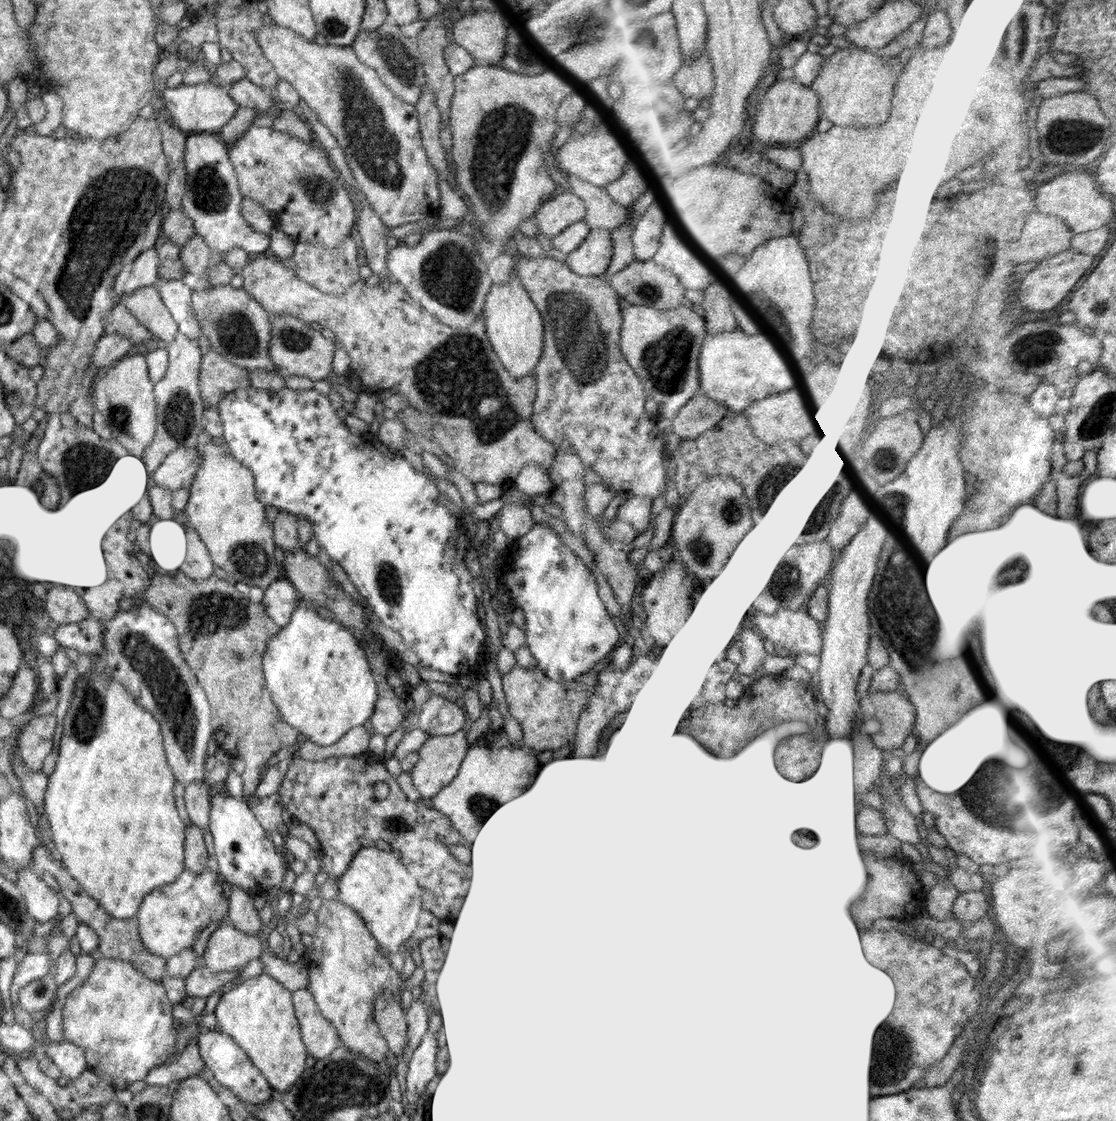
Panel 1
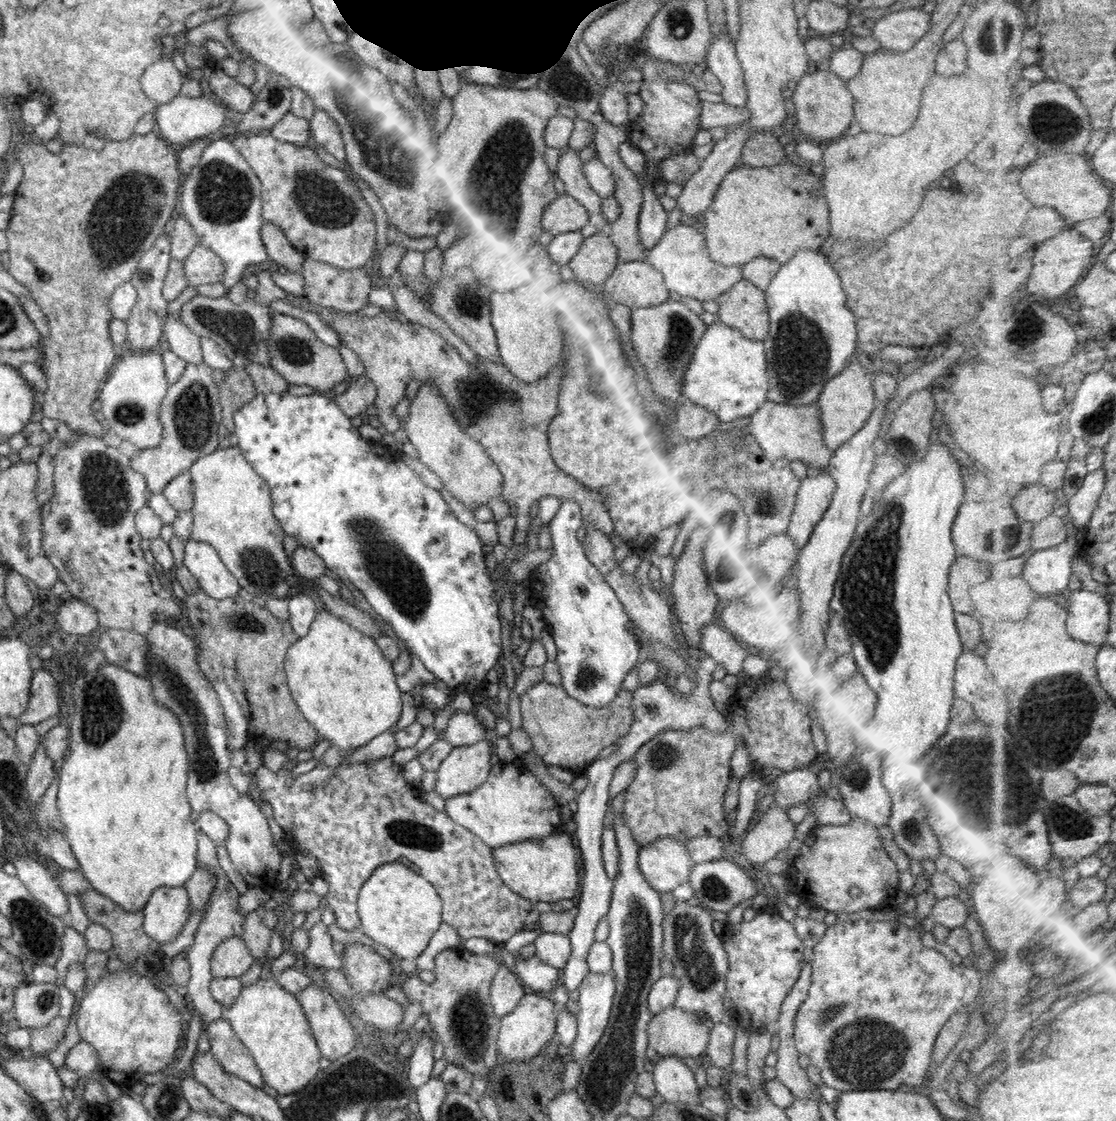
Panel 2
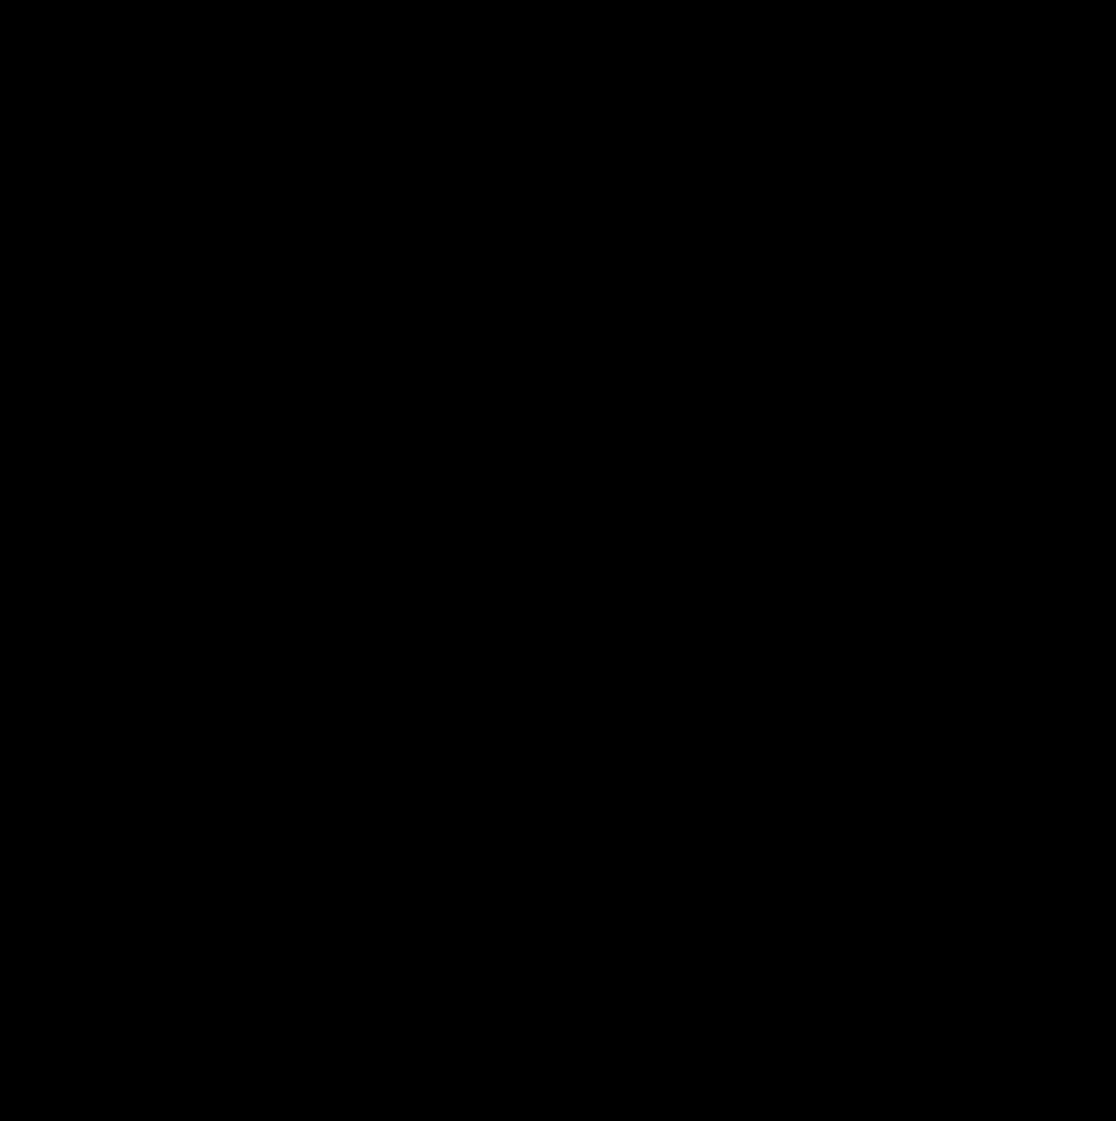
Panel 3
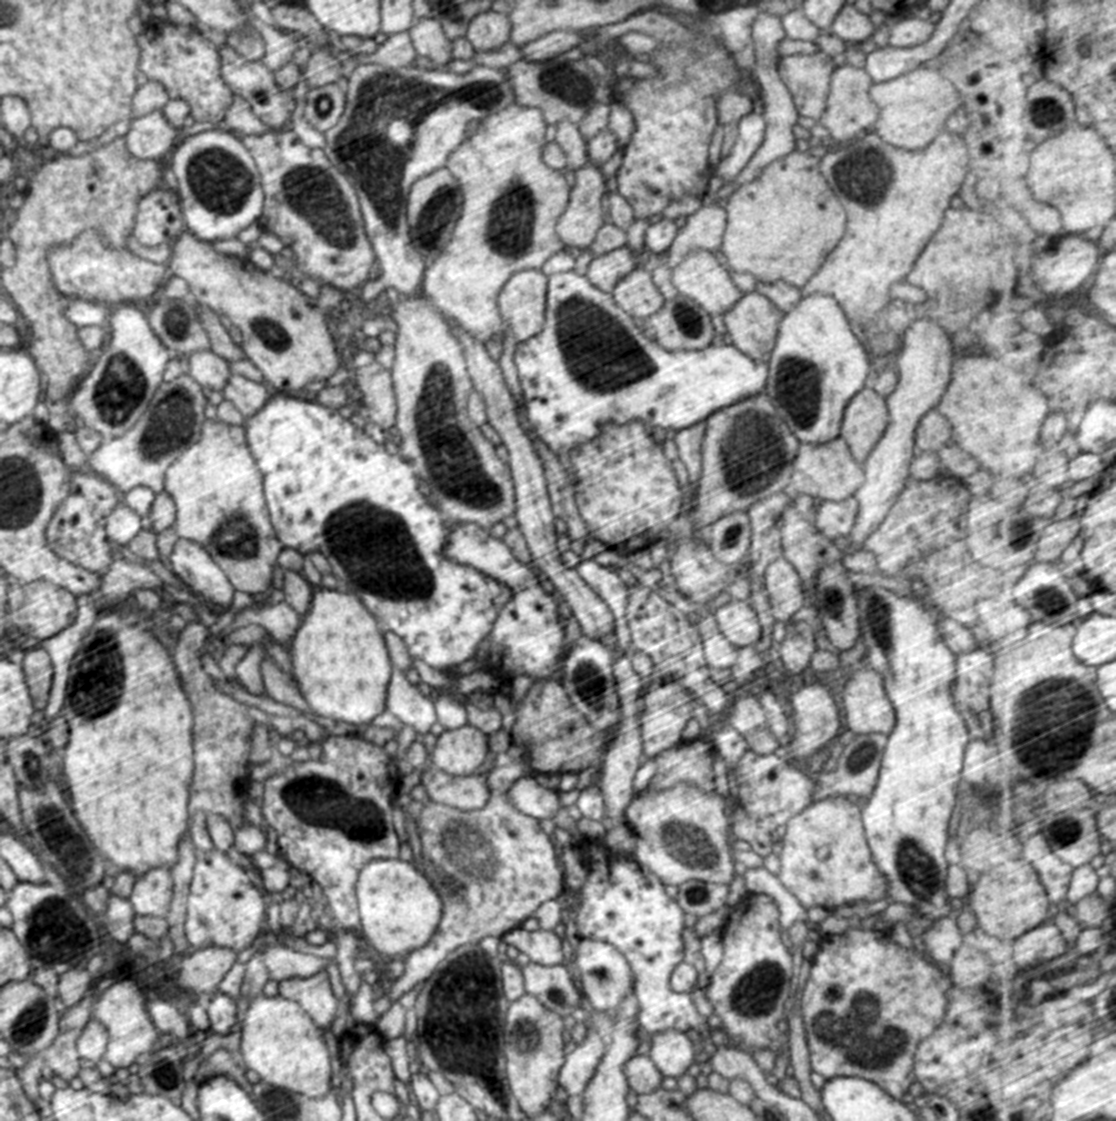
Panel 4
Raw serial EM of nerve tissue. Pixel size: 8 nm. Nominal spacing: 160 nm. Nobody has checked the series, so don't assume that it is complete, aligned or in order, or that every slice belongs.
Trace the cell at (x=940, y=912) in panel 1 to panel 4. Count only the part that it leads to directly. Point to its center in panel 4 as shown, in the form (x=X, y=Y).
(x=869, y=1003)

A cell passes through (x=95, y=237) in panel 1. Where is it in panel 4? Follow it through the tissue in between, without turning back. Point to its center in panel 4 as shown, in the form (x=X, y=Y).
(x=100, y=191)

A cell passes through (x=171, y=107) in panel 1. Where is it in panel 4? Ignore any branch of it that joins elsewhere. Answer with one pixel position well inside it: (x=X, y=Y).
(x=152, y=138)

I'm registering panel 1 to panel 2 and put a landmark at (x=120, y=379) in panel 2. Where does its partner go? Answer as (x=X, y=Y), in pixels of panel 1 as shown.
(x=109, y=374)

